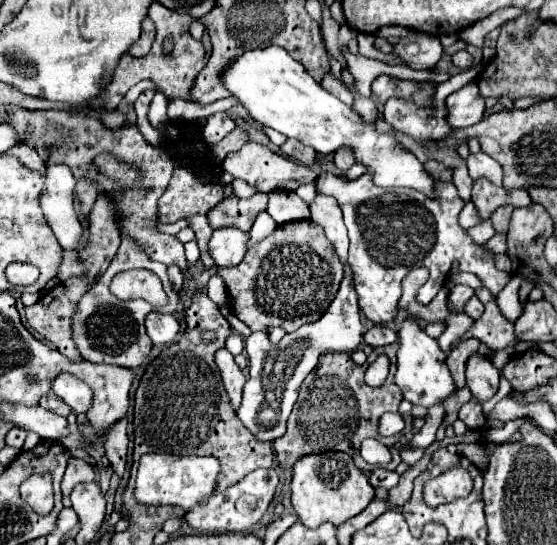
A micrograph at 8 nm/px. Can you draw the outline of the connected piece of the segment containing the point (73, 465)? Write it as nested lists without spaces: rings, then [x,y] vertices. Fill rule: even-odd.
[[[70,458],[61,482],[62,494],[64,496],[70,496],[72,488],[76,484],[80,484],[80,482],[92,482],[94,480],[94,474],[96,472],[94,472],[94,466],[92,464],[88,464],[82,458]]]

